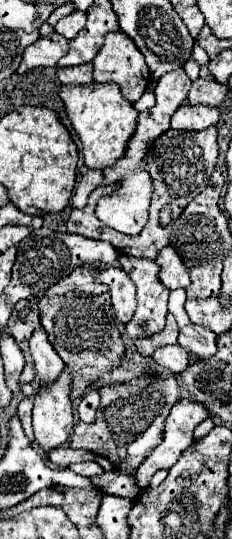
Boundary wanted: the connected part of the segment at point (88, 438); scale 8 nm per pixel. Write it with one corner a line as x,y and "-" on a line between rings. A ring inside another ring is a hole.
159,375
153,385
131,385
121,383
115,387
99,389
101,405
95,423
77,423
73,429
71,449
87,449
111,459
117,471
135,477
141,461
151,455
151,451
163,439
163,423
171,407
179,401
179,385
173,375

